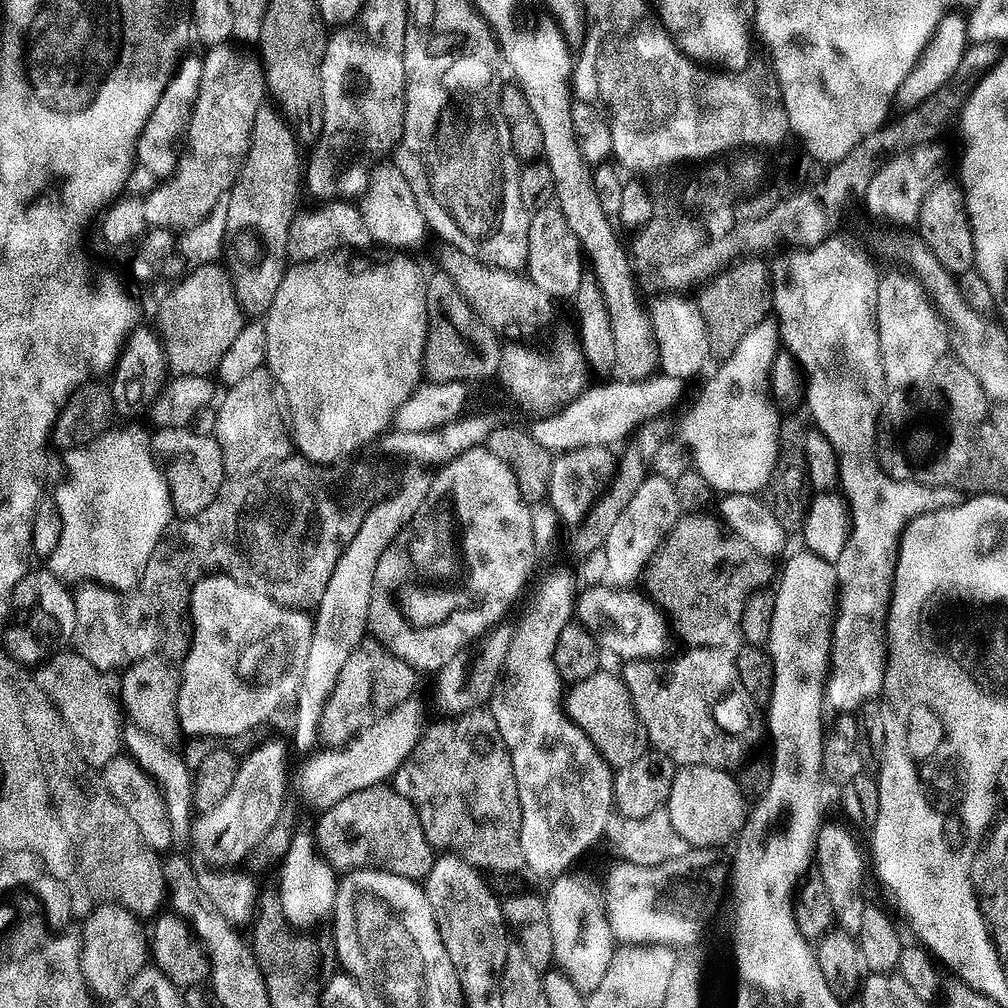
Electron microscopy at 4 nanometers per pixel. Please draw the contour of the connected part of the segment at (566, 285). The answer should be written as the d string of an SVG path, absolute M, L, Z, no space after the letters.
M556 206L532 212L531 218L526 265L528 279L532 280L534 286L538 286L538 290L542 290L549 298L556 296L572 298L578 290L579 278L586 269L586 260L582 255L578 238L574 238L574 230L570 230L570 222L566 222L566 218Z

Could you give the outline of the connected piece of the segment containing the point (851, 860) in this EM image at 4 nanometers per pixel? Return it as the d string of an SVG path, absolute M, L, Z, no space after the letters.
M821 823L816 835L814 868L826 885L826 894L830 894L830 906L834 906L834 918L839 931L859 937L862 930L862 910L866 903L863 892L864 854L859 842L842 825L828 823Z

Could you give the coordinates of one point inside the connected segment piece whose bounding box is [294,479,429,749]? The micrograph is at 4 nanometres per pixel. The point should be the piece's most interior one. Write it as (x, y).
(340, 616)

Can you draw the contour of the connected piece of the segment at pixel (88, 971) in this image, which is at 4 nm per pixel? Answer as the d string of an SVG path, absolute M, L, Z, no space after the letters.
M100 904L90 915L83 917L82 931L80 932L80 969L84 985L97 1001L111 1002L124 991L128 981L134 975L131 968L132 960L145 959L146 956L146 932L140 929L141 921L117 904Z

